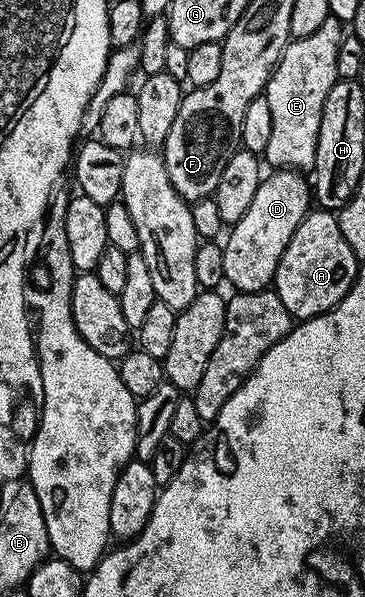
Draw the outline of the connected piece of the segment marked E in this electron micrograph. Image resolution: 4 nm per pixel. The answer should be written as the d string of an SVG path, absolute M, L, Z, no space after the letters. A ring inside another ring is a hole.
M335 16L325 18L313 34L294 38L283 48L275 69L267 80L265 95L273 117L273 131L269 146L262 155L275 170L311 170L317 158L317 138L321 130L321 114L325 110L325 98L339 79L337 74L337 50L345 35L344 21Z

